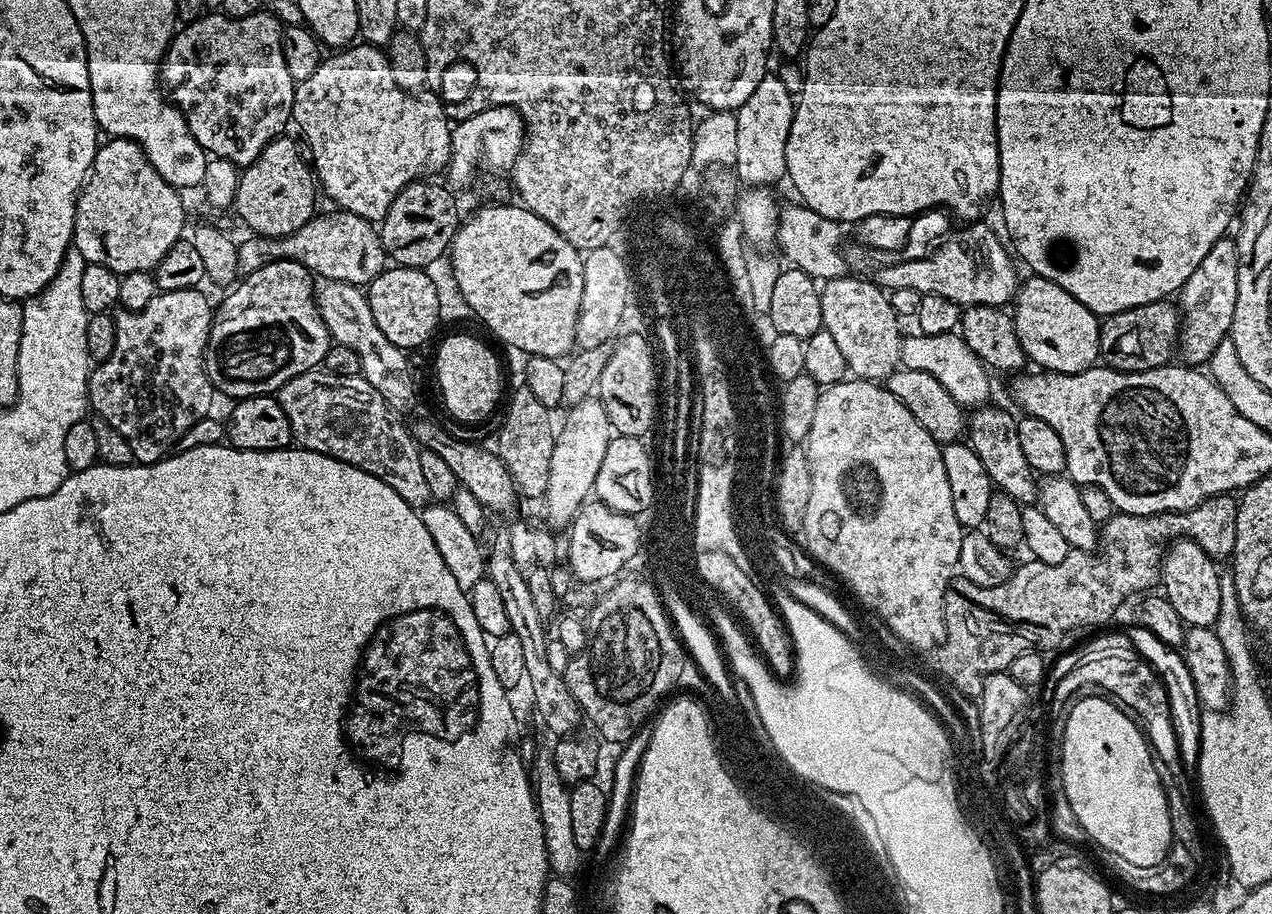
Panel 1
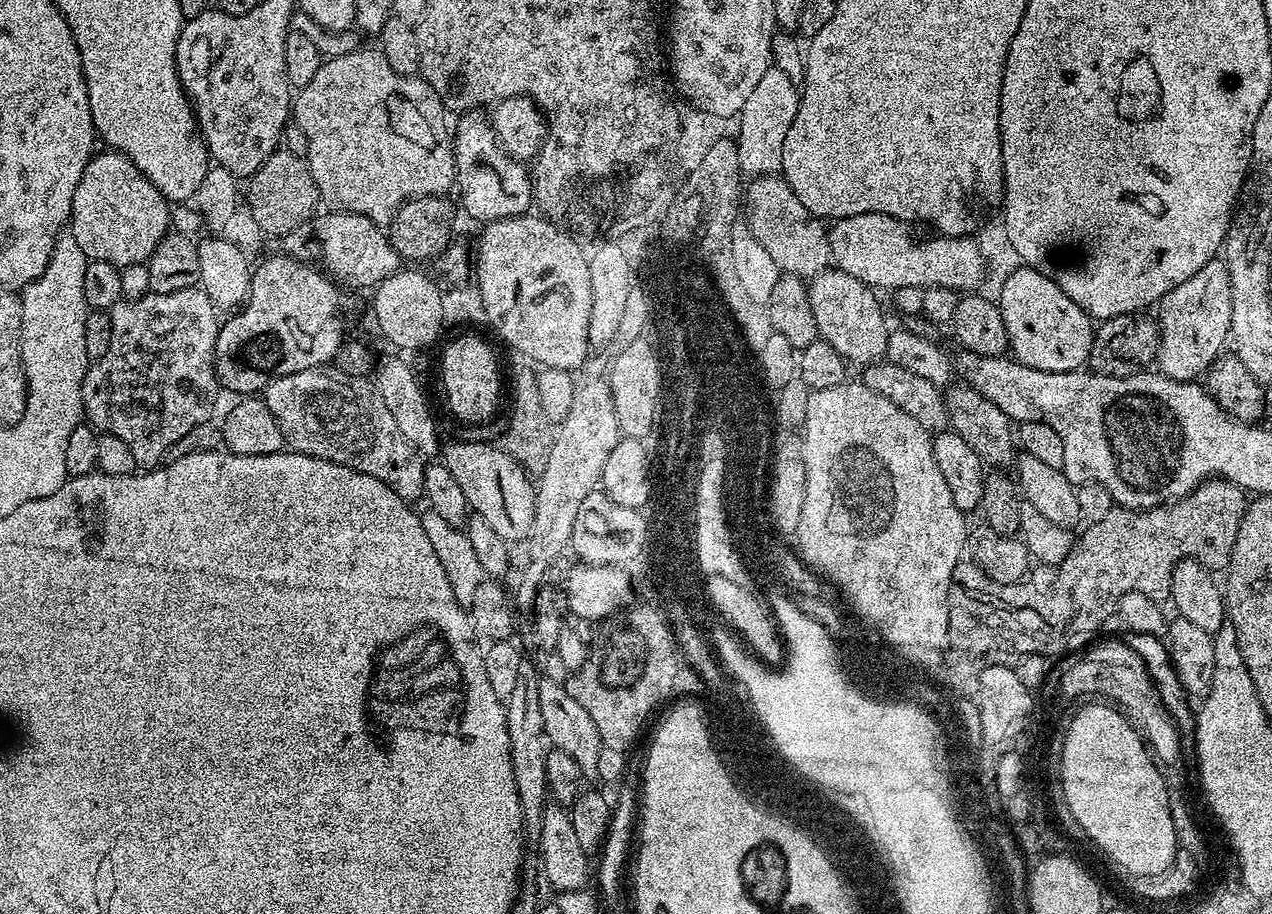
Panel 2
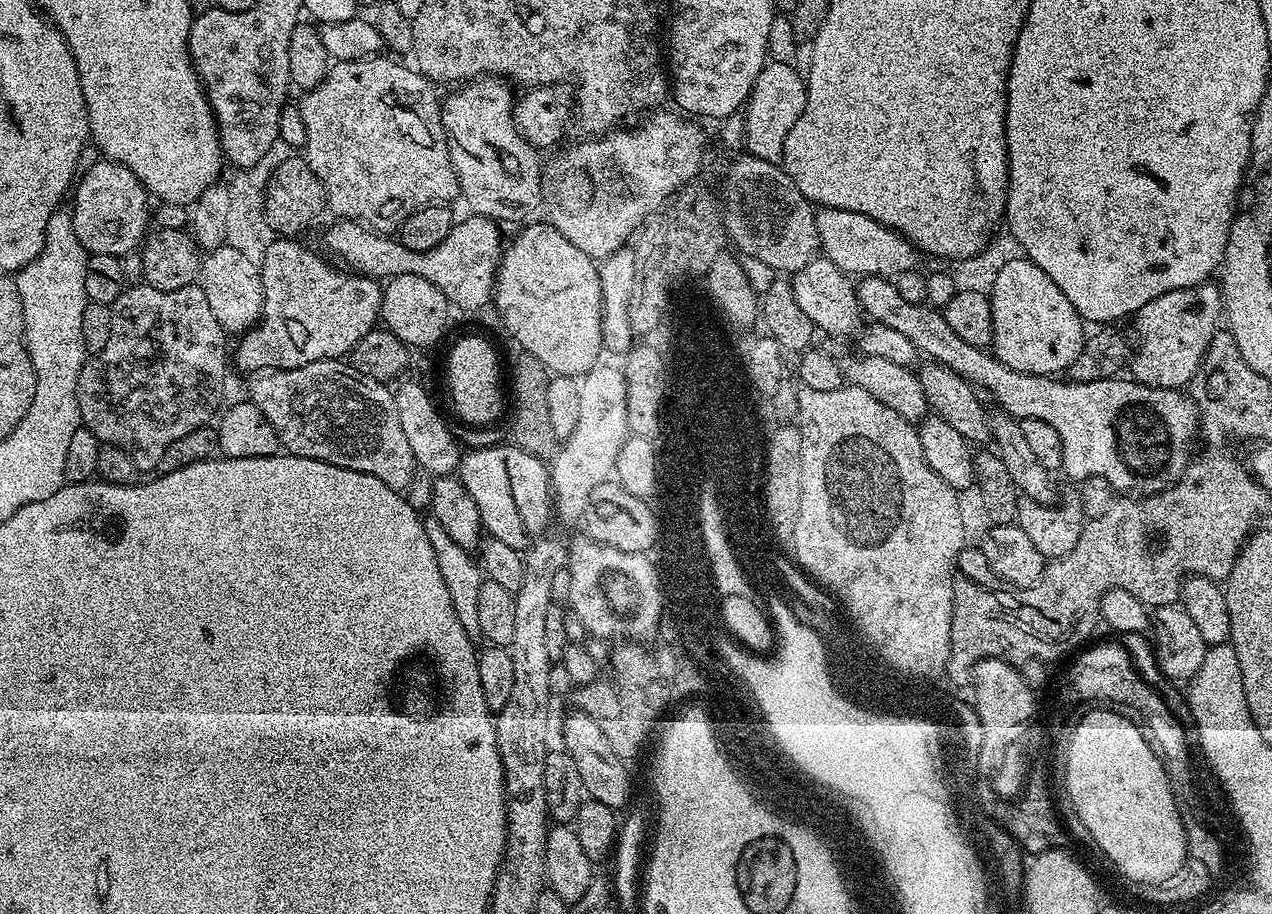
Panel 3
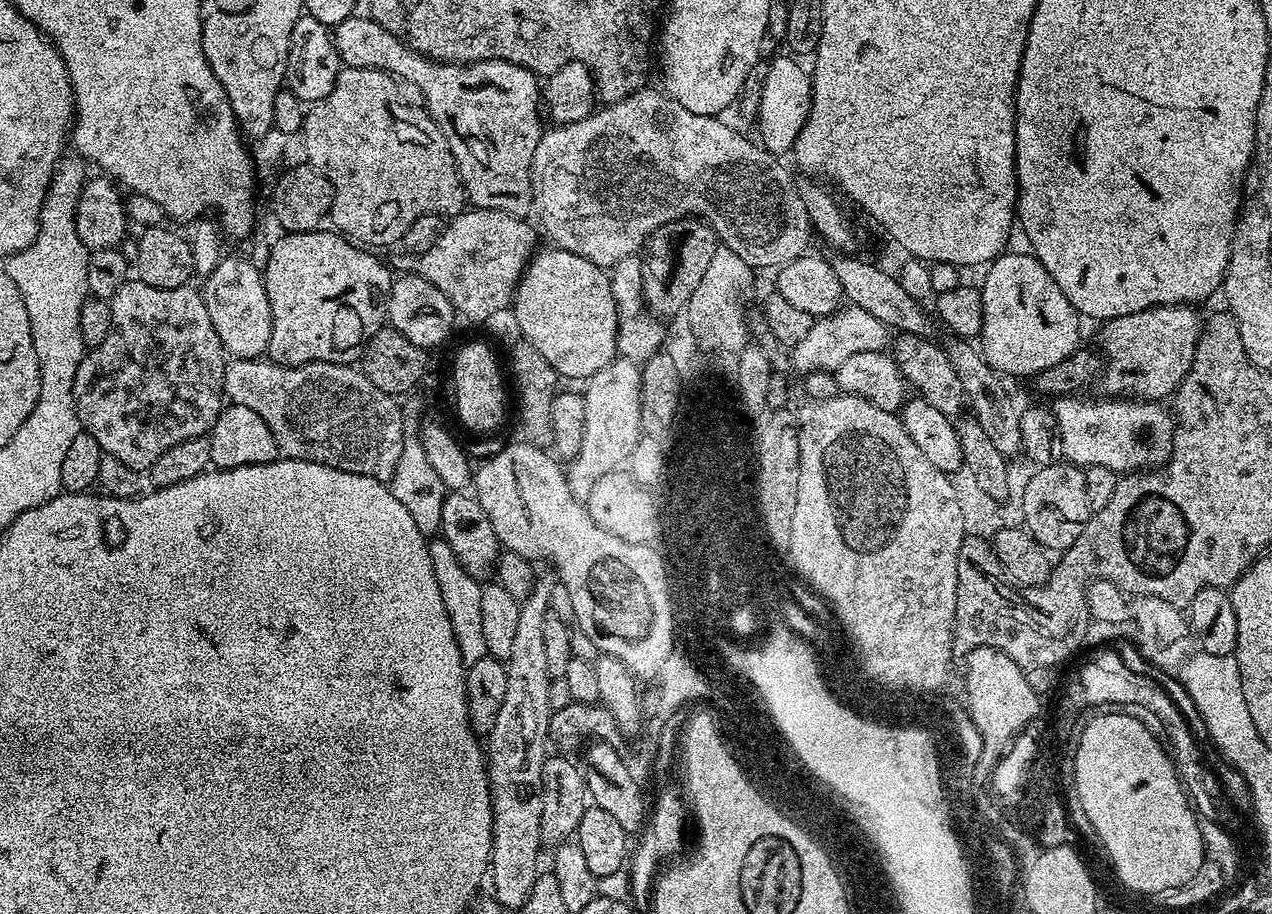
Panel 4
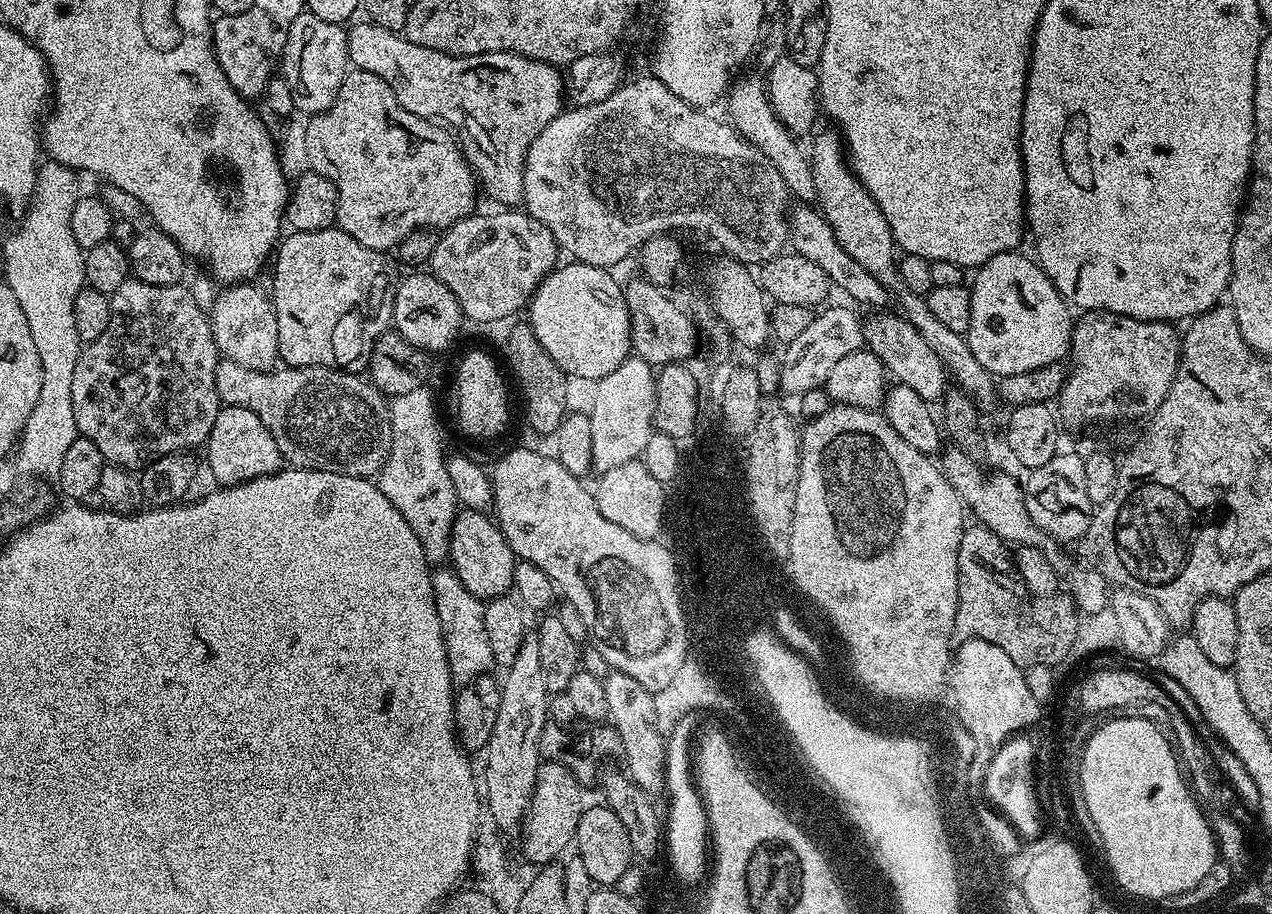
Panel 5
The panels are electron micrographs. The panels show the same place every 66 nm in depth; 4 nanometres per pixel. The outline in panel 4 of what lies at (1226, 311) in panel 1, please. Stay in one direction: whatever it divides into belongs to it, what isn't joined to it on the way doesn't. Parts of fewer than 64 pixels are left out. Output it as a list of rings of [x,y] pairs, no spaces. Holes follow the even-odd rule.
[[[1162,304],[1158,308],[1147,308],[1138,314],[1126,314],[1113,320],[1105,320],[1099,325],[1100,345],[1106,363],[1102,368],[1105,393],[1116,398],[1163,401],[1163,396],[1171,397],[1186,378],[1194,362],[1194,350],[1198,346],[1202,316],[1195,307],[1186,304]]]

